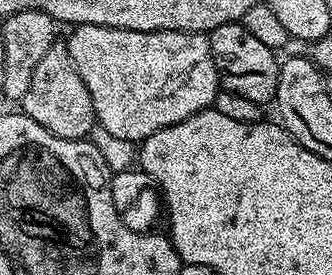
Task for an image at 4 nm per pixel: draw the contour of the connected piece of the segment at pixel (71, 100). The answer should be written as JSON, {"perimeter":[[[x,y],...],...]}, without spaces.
{"perimeter":[[[54,44],[44,55],[44,59],[36,63],[36,71],[28,87],[28,95],[22,97],[20,109],[26,116],[40,123],[44,131],[60,139],[81,141],[89,138],[96,126],[92,95],[88,95],[88,87],[84,87],[84,79],[80,79],[65,44]]]}

